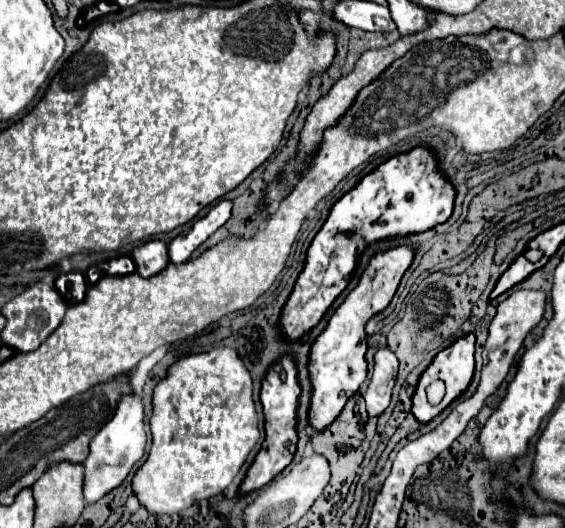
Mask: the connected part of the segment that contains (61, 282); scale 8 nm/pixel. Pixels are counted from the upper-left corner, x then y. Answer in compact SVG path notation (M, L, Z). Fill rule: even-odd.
M80 272L62 274L56 280L56 288L58 292L62 292L62 298L66 300L66 304L78 304L86 296L86 280Z

